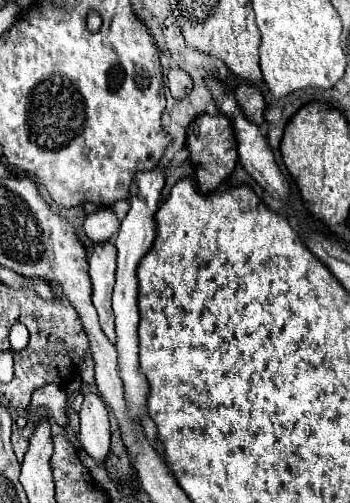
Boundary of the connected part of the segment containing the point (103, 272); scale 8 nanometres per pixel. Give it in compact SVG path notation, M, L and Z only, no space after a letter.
M106 240L94 246L90 254L90 278L92 278L92 302L100 316L100 326L110 342L114 342L114 314L112 314L112 288L116 272L116 246Z

